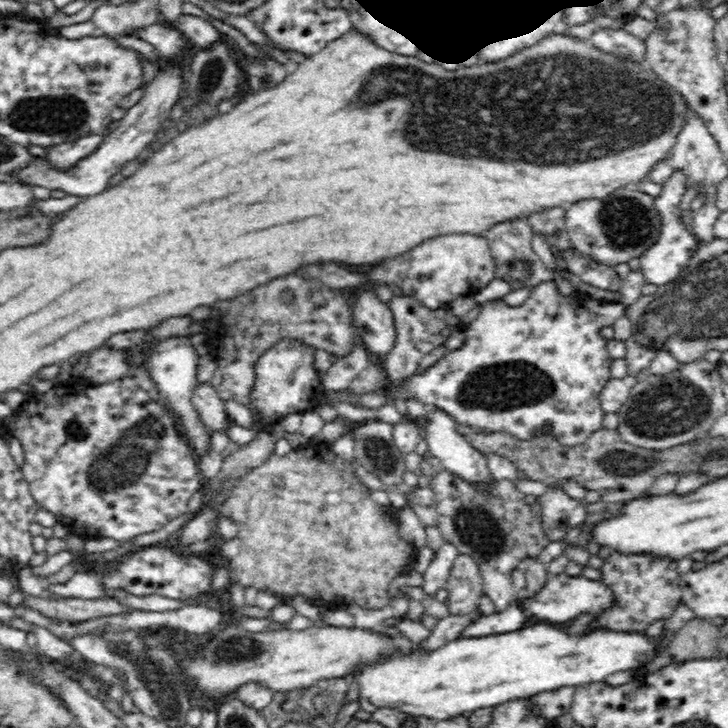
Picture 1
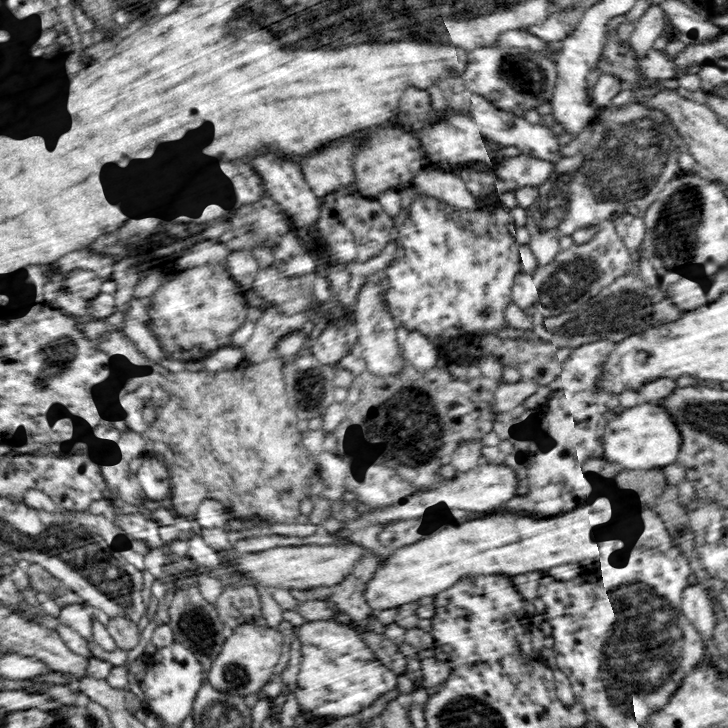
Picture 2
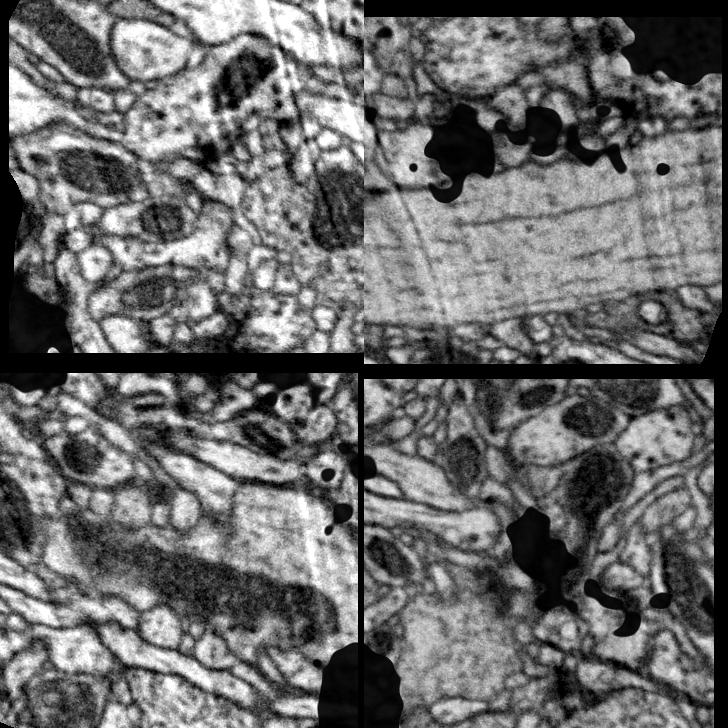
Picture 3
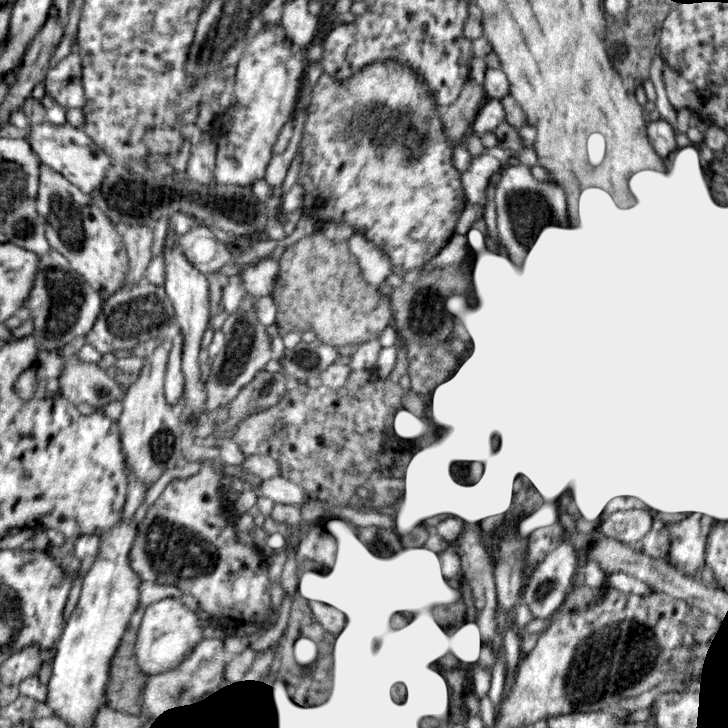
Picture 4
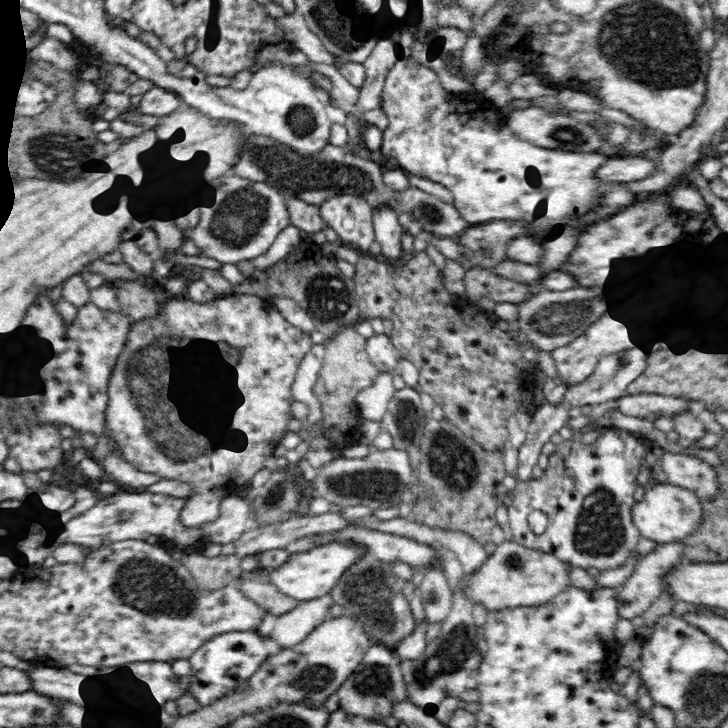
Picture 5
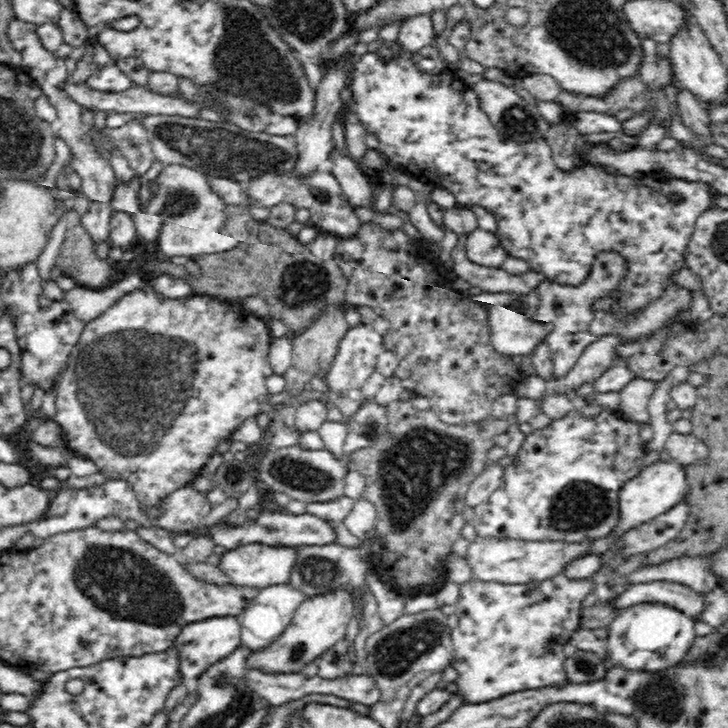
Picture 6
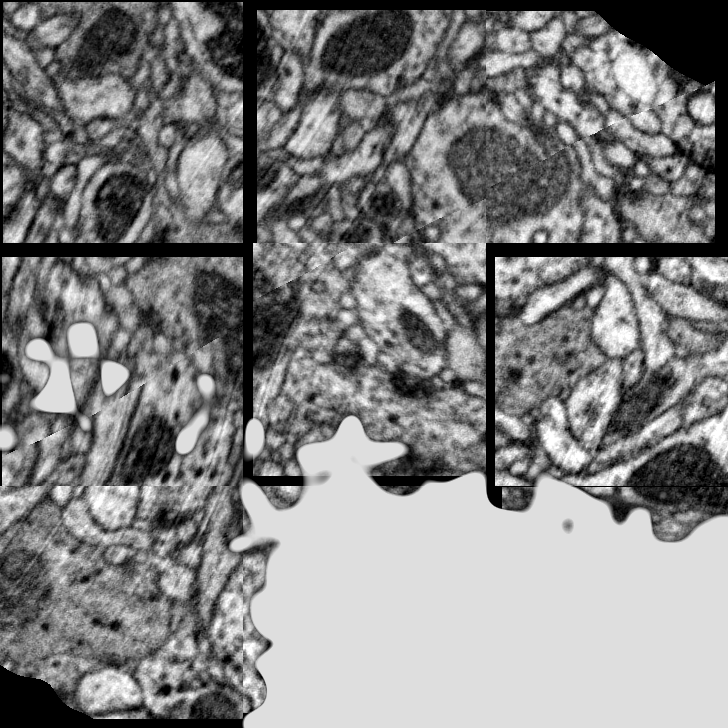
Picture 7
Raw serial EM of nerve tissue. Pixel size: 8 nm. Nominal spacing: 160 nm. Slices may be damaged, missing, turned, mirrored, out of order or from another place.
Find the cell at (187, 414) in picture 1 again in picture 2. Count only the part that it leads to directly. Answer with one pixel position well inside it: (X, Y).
(81, 287)

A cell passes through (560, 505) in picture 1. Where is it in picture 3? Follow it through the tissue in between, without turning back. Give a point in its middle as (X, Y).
(227, 189)

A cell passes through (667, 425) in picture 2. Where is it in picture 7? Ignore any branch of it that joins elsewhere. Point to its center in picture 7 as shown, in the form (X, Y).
(112, 495)

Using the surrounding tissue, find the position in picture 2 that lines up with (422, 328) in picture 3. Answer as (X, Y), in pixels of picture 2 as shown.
(137, 33)

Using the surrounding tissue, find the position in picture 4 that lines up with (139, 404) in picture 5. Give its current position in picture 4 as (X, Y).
(397, 77)

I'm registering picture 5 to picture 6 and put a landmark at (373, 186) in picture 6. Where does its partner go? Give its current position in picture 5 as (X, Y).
(392, 193)

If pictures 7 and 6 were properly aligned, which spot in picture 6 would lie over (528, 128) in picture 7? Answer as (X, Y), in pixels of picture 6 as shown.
(53, 382)

